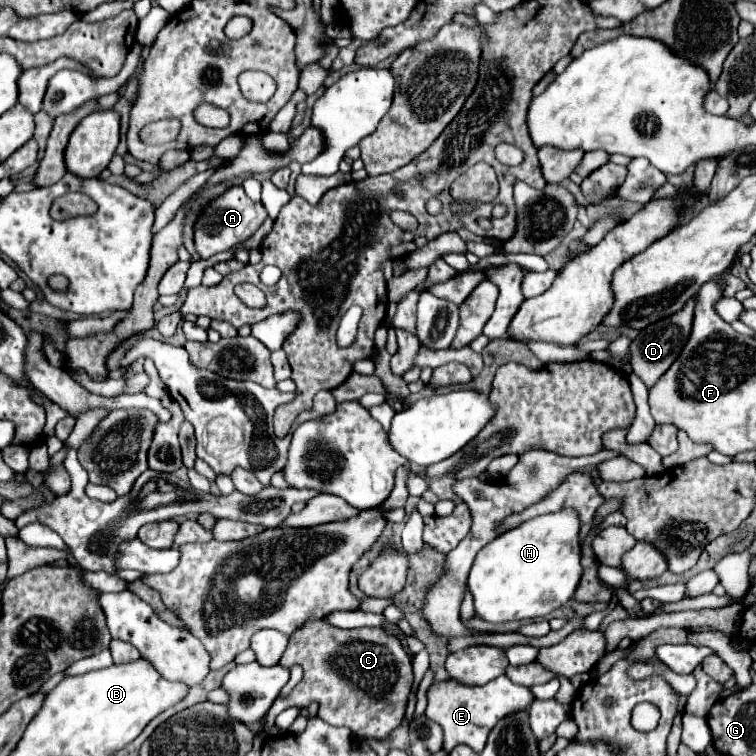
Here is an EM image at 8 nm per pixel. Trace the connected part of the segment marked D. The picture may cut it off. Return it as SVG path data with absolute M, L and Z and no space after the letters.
M696 295L690 297L680 311L672 313L666 319L660 319L656 323L652 323L650 327L642 329L638 333L638 337L632 339L632 343L630 343L630 365L632 365L632 373L638 375L646 383L646 387L652 387L666 373L666 369L678 359L678 355L682 353L682 347L686 345L686 341L688 341L688 337L692 333L694 307L696 307Z

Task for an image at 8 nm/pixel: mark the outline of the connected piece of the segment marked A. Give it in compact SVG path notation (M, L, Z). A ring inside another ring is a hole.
M244 187L228 189L216 201L212 201L212 205L208 205L204 209L202 217L196 223L194 241L196 241L196 249L198 249L200 257L206 259L206 257L212 257L212 255L216 255L220 251L228 251L230 247L234 247L238 243L244 243L266 221L266 217L268 215L266 215L266 209L262 207L262 203L254 203L244 193Z

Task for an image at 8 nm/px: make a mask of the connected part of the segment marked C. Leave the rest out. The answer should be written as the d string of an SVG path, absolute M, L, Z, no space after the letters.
M324 619L306 621L288 637L288 647L280 665L286 669L300 665L304 677L286 699L274 701L266 714L263 739L280 711L289 707L308 707L312 701L320 705L320 719L336 727L348 727L358 737L366 739L386 739L404 717L412 685L412 663L402 649L400 639L384 629L340 629Z

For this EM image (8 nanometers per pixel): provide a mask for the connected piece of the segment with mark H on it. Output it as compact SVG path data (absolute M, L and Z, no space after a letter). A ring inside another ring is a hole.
M560 511L524 521L482 547L468 577L476 615L488 623L522 621L544 617L570 601L582 575L578 531L578 515Z

